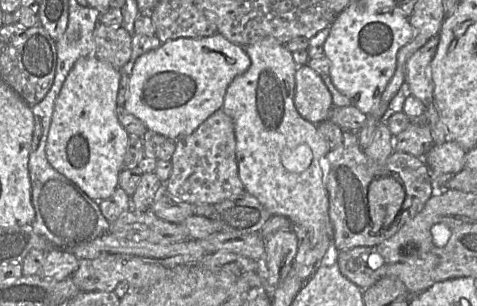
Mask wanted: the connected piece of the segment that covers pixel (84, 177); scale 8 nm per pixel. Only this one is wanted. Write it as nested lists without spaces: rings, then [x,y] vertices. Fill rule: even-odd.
[[[95,55],[79,59],[55,100],[45,147],[49,164],[98,202],[118,187],[128,145],[129,134],[117,118],[120,79],[120,69]]]

